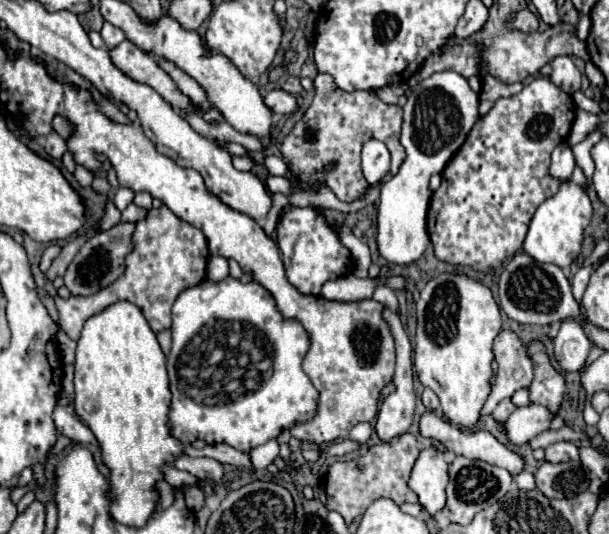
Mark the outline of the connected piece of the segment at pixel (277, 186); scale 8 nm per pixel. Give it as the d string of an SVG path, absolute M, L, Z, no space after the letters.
M268 176L268 190L270 192L282 192L282 194L292 194L294 192L290 182L286 178L278 178L278 176Z

